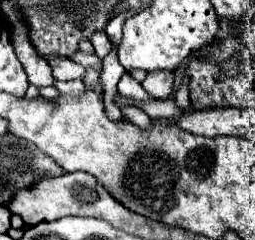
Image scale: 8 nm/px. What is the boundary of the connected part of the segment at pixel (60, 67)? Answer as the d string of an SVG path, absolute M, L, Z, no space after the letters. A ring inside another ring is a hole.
M54 57L48 61L50 67L52 67L52 73L56 79L62 79L62 81L68 81L68 79L80 79L82 73L84 73L84 67L82 65L76 65L72 63L70 59L64 59L64 57Z

